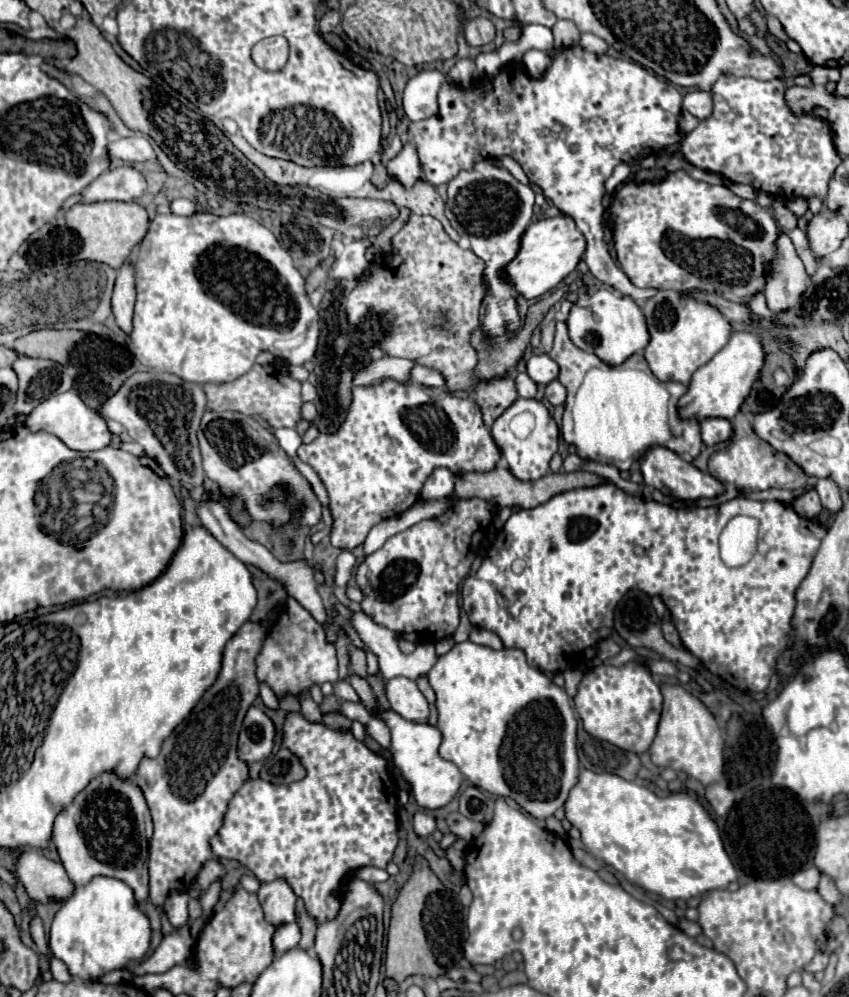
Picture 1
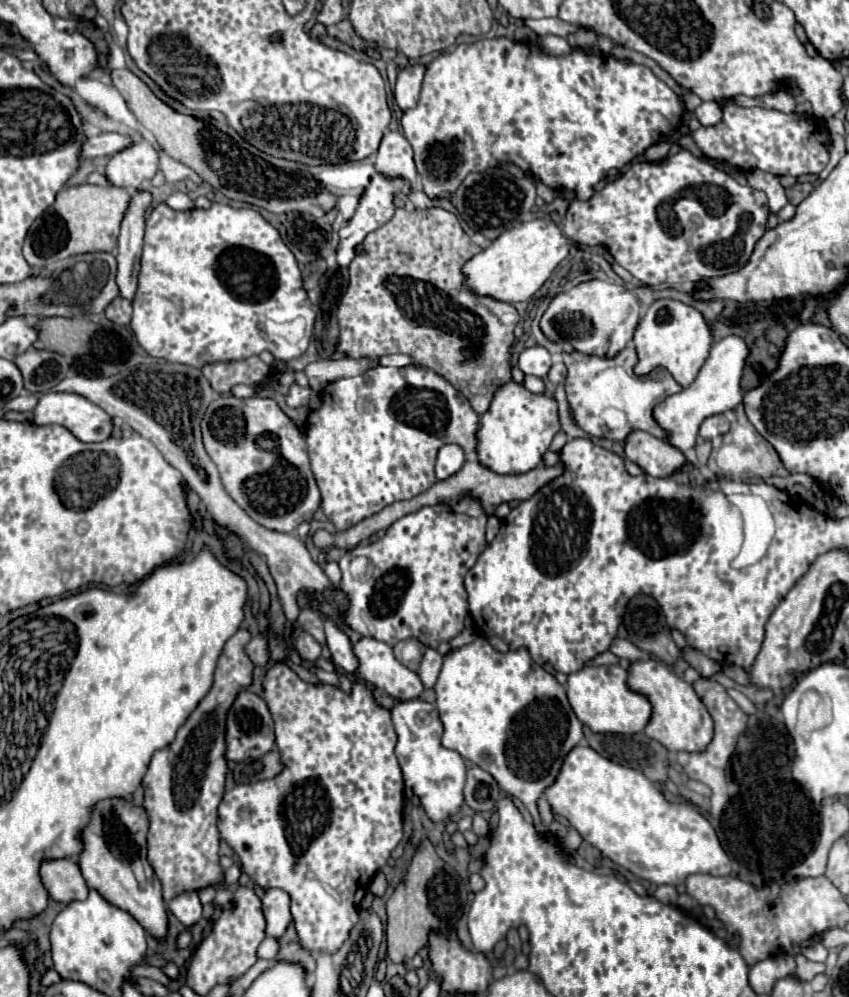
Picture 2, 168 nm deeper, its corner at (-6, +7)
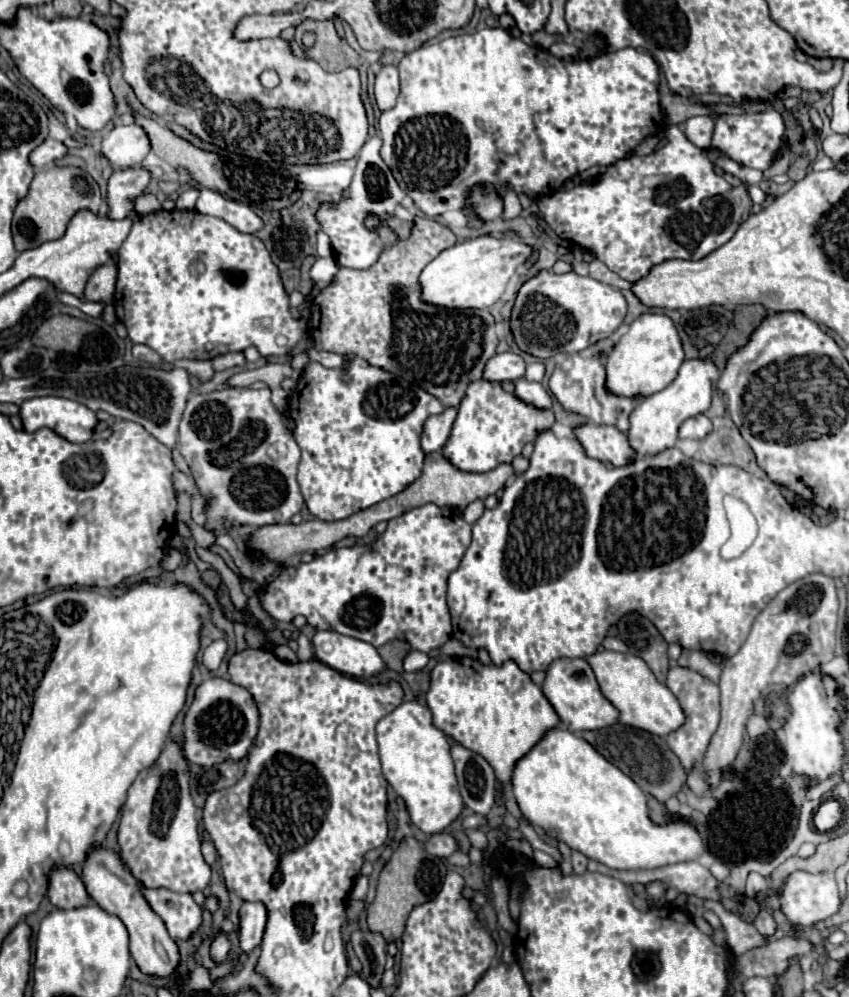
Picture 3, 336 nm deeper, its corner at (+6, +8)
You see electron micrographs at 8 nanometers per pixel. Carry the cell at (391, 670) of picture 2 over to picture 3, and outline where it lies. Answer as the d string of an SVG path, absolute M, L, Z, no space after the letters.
M318 630L312 638L312 644L316 658L342 674L354 678L370 678L384 670L384 662L378 650L358 638Z

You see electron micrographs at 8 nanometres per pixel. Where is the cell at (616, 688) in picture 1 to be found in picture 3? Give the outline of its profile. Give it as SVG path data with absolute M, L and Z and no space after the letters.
M558 658L546 670L546 678L542 682L542 692L556 710L560 722L570 732L582 730L598 730L610 726L618 720L618 710L602 696L598 682L592 674L590 664L584 658Z

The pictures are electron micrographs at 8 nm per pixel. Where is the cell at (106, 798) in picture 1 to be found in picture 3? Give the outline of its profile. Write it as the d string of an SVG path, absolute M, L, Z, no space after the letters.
M106 848L92 850L88 860L84 862L82 880L84 880L84 886L90 894L90 898L108 914L118 916L124 922L124 926L128 928L130 954L136 960L140 972L144 972L148 976L156 976L156 978L166 978L166 976L174 974L180 964L178 946L166 932L162 918L156 916L152 912L152 908L148 906L148 902L144 900L142 892L140 892L140 882L130 872L126 872L120 856Z

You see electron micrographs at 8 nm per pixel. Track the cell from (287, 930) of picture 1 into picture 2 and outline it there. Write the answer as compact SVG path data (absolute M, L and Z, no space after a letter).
M266 937L262 941L262 945L258 947L258 955L262 959L274 959L278 955L278 951L280 951L280 941L276 937Z

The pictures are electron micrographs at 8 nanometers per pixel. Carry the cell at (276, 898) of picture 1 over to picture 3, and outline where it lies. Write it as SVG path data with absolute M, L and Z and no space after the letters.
M244 902L240 912L240 924L238 924L238 942L244 952L250 952L262 942L264 926L266 926L266 908L262 902Z

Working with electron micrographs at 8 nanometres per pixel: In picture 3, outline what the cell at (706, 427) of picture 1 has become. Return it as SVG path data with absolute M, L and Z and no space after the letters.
M698 414L694 418L688 418L682 422L678 430L678 438L704 438L712 428L712 422L706 414Z

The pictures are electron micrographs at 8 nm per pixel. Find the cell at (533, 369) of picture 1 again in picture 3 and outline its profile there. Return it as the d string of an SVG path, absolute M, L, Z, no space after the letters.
M504 352L504 354L494 354L488 362L486 362L486 372L482 374L484 380L488 382L516 382L518 378L524 376L526 370L526 362L514 354L514 352Z

